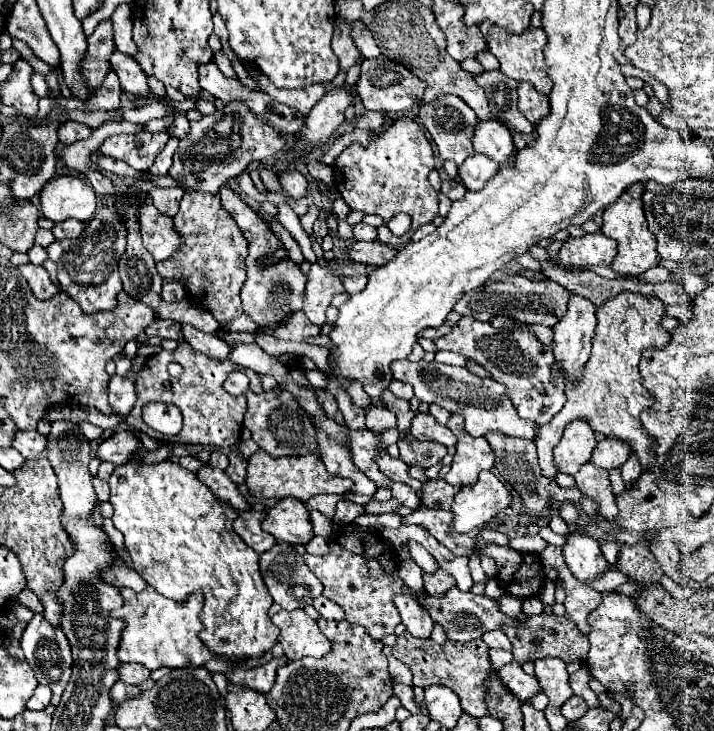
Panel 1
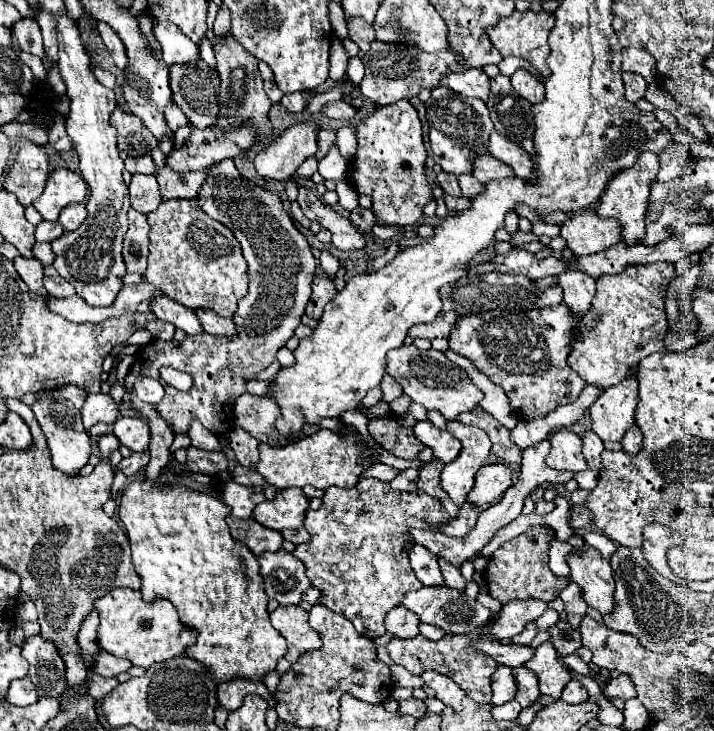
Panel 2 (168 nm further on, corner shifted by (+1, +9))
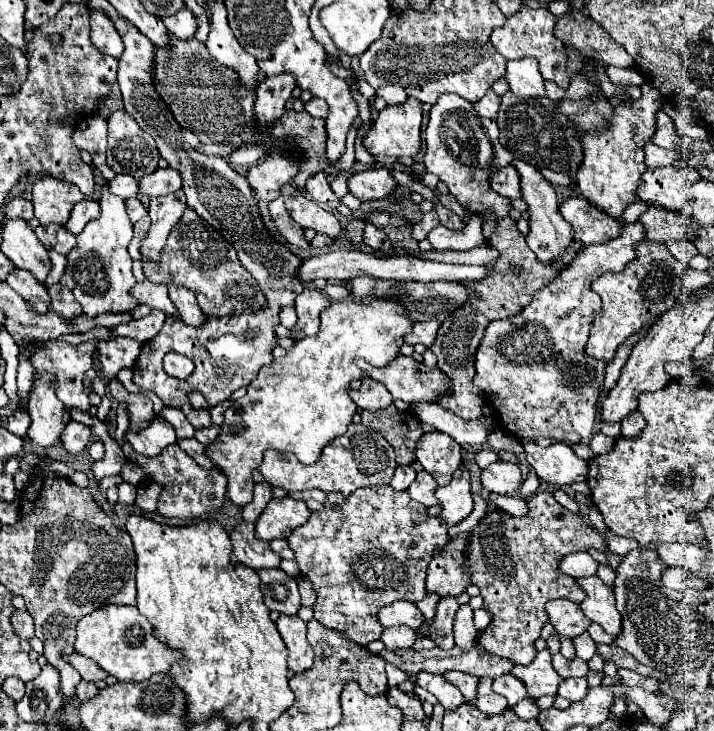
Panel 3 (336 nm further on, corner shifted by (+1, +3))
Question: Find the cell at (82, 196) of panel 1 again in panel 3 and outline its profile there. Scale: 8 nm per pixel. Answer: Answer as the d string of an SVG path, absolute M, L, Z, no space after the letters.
M42 177L32 185L34 217L42 225L48 225L48 223L66 225L66 221L70 219L72 207L82 199L84 195L78 191L76 185L54 177Z

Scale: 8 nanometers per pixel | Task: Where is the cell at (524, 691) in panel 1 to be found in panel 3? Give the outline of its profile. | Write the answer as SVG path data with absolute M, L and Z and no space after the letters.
M486 677L478 681L478 699L474 699L472 705L486 715L496 715L508 707L506 699L492 691L492 679L486 679Z

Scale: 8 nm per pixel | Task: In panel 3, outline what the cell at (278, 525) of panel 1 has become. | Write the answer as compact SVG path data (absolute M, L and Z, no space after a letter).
M272 499L256 523L256 535L262 541L286 539L298 525L304 525L310 517L310 511L304 501Z

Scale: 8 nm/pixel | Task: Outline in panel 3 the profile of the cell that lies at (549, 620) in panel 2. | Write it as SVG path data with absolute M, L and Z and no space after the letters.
M544 649L536 655L536 659L530 665L514 665L514 671L510 671L526 685L528 695L534 699L542 695L554 695L558 683L562 681L562 677L554 671L550 659L552 659L550 651Z

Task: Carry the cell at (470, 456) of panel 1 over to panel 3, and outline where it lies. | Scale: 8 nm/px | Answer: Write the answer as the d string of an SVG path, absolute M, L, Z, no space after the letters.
M458 469L452 475L452 481L446 487L436 489L436 499L440 501L440 519L446 521L448 527L458 525L466 515L470 515L474 503L470 493L470 473L468 469Z

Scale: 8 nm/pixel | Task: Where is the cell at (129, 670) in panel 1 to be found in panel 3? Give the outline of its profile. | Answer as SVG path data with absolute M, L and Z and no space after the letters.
M72 653L72 655L64 655L62 659L66 659L66 661L68 661L68 663L82 675L84 681L94 683L94 681L102 681L102 679L108 677L106 671L102 671L92 659L86 659L86 657L82 657L82 655Z

